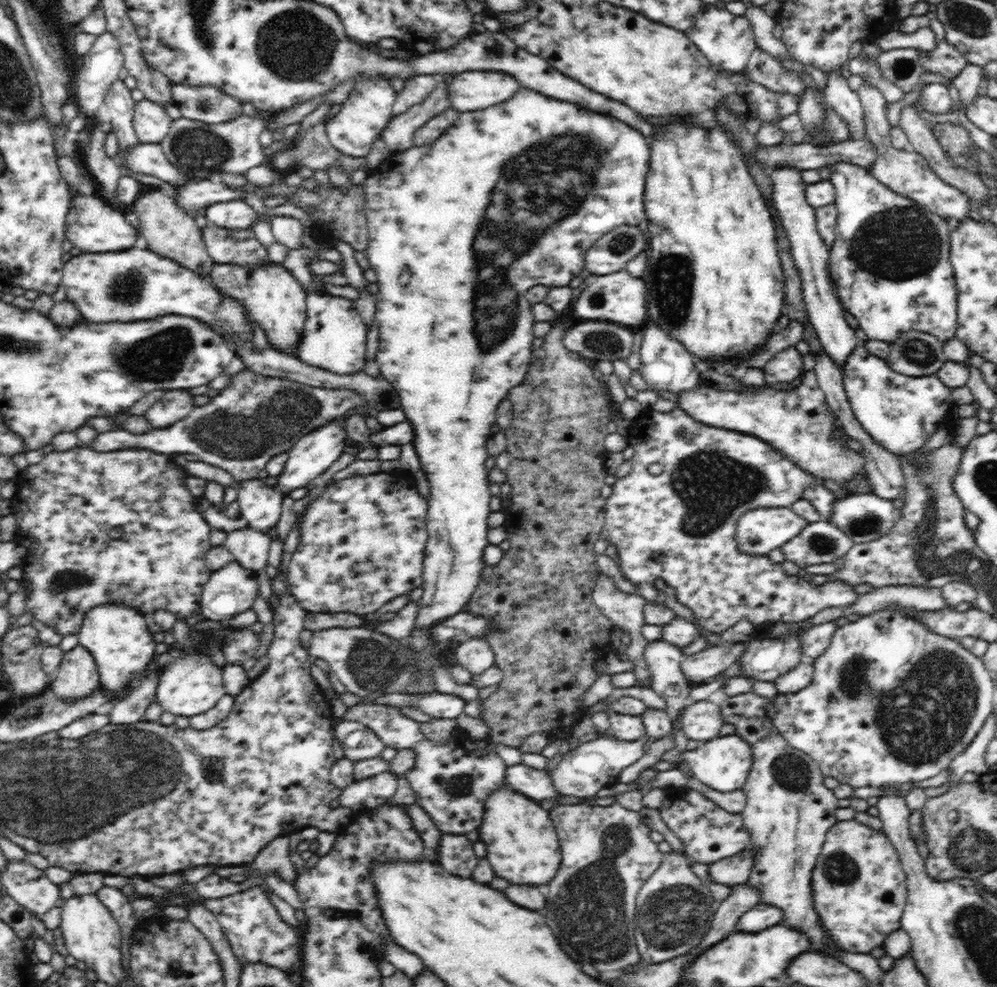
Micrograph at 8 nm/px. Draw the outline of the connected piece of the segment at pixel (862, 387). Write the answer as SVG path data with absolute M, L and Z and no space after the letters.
M862 343L852 350L842 371L844 389L854 416L876 443L896 456L922 448L938 430L940 424L930 418L934 416L934 406L954 406L952 389L935 374L906 376L894 372L885 359L870 354Z

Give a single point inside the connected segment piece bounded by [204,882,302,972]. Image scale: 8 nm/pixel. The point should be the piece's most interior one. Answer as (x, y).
(257, 934)

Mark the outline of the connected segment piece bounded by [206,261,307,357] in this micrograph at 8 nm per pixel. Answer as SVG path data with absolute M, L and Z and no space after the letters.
M270 261L264 266L214 263L206 278L216 289L242 303L249 318L264 330L267 341L275 350L294 357L292 352L298 348L307 318L307 293L289 271L280 263Z

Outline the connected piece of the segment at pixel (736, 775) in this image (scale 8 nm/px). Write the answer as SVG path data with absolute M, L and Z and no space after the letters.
M736 734L718 736L701 742L694 750L678 751L676 748L667 750L662 755L662 761L686 763L690 767L693 777L718 792L742 789L753 766L752 749L750 749L748 741Z

